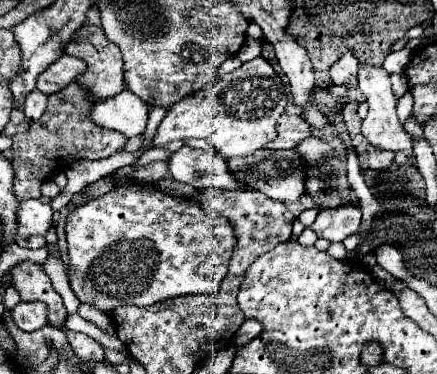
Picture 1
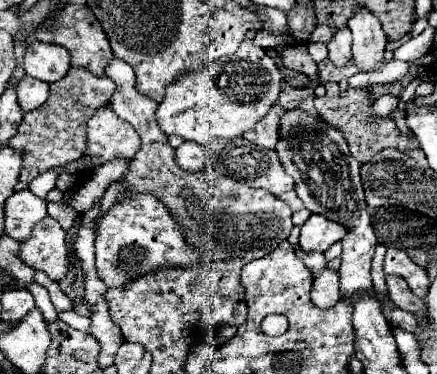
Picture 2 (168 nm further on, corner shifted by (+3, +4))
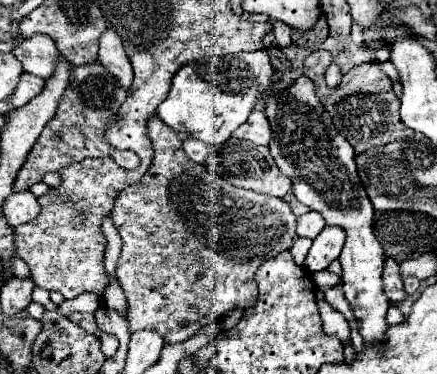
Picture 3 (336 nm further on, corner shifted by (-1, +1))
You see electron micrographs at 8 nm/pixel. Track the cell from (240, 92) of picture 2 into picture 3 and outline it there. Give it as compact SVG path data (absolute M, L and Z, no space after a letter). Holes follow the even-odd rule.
M268 50L198 60L176 72L172 88L166 100L156 108L156 114L174 132L178 132L180 126L180 132L186 132L190 138L204 140L210 146L224 144L232 132L248 120L256 102L270 90L272 76L274 68Z

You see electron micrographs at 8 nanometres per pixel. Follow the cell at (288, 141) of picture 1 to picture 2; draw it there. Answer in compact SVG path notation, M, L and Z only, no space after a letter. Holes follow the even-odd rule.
M272 105L272 109L268 109L264 121L260 121L260 125L256 125L256 129L244 133L244 137L264 149L274 149L276 141L278 141L278 123L280 117L284 115L284 109L280 105Z

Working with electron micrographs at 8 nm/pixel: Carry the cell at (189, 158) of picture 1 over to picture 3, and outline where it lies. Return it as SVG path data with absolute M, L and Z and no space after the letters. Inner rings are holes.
M188 138L188 140L184 142L184 152L188 154L190 160L202 164L202 162L208 158L208 154L210 154L210 146L204 144L204 142L200 142L200 140Z

